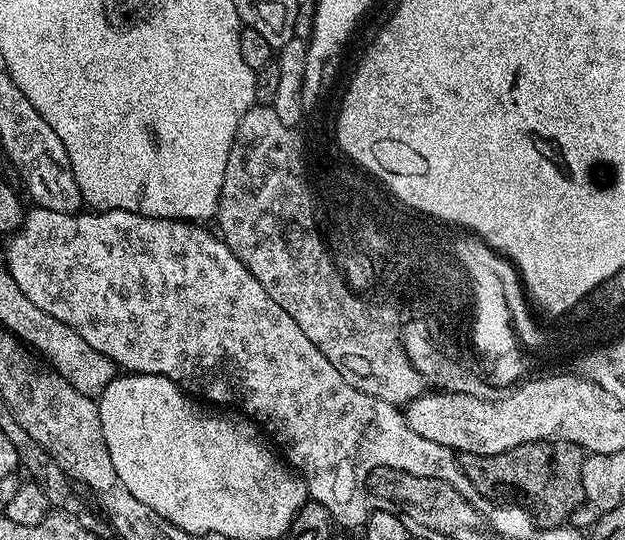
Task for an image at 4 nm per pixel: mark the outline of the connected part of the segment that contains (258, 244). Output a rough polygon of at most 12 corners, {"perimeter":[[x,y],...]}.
{"perimeter":[[244,113],[217,230],[360,393],[428,384],[322,254],[299,147]]}

